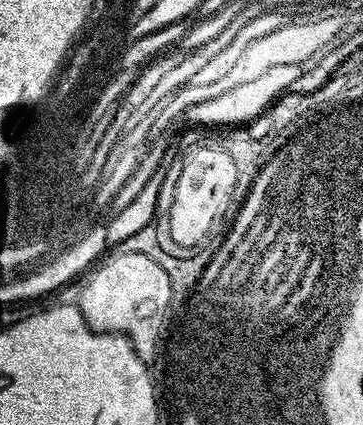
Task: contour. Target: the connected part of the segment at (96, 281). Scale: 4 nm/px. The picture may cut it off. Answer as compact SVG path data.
M119 253L109 257L90 270L88 281L79 293L77 307L90 329L126 337L142 361L154 362L161 349L161 330L168 316L167 308L173 305L168 270L162 269L147 253Z

